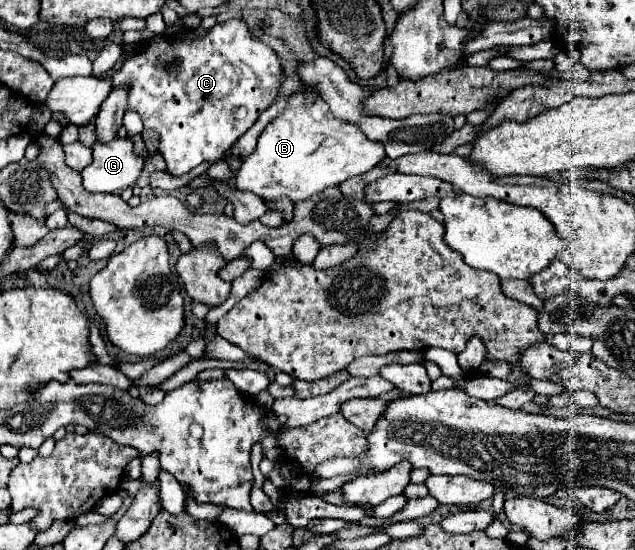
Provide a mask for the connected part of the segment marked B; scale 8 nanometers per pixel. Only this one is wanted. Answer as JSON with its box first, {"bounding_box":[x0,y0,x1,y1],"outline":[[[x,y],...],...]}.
{"bounding_box":[237,94,385,204],"outline":[[[293,94],[289,106],[261,132],[257,148],[247,156],[237,172],[237,188],[253,192],[267,202],[289,198],[293,204],[311,198],[325,188],[339,186],[347,178],[359,176],[375,168],[385,156],[381,142],[371,142],[367,136],[345,120],[339,120],[327,108],[327,102],[317,100],[311,108],[303,106],[303,96]]]}

